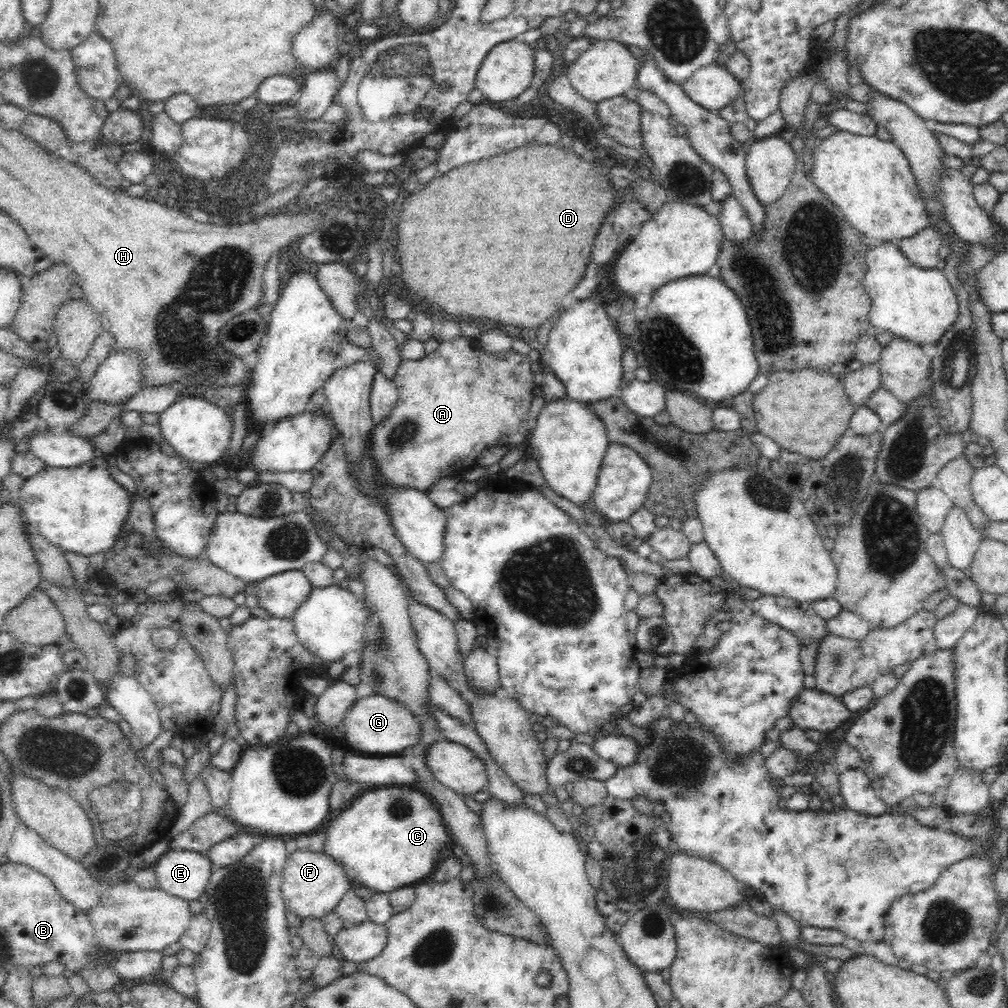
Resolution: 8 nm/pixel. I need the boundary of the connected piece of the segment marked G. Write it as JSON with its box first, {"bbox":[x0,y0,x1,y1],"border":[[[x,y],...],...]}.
{"bbox":[343,694,422,756],"border":[[[380,694],[357,698],[344,715],[343,722],[346,725],[346,742],[355,752],[379,756],[400,754],[408,746],[414,746],[422,740],[421,722],[412,711],[405,704]]]}

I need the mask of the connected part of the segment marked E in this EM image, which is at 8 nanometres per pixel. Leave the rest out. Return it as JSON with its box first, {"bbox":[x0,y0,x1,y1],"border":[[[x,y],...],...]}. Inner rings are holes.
{"bbox":[152,850,213,901],"border":[[[169,850],[158,858],[158,862],[152,865],[152,869],[154,869],[156,881],[158,881],[158,889],[162,889],[172,896],[192,901],[198,899],[204,892],[213,867],[207,854],[190,850]]]}

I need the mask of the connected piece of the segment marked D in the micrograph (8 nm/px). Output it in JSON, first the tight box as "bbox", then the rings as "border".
{"bbox":[388,144,620,329],"border":[[[548,144],[514,148],[514,150],[509,150],[500,154],[500,156],[491,156],[478,162],[464,164],[464,166],[453,168],[447,173],[434,177],[429,183],[420,186],[418,192],[413,193],[408,188],[405,194],[406,196],[402,196],[402,205],[398,212],[398,224],[394,227],[394,232],[398,234],[398,240],[394,238],[393,232],[392,239],[388,240],[388,243],[396,244],[394,246],[396,248],[394,258],[400,264],[400,278],[402,278],[404,286],[408,288],[408,292],[418,296],[420,302],[428,304],[428,308],[442,310],[442,312],[452,314],[456,318],[486,318],[486,320],[492,320],[492,322],[500,322],[500,324],[512,325],[520,329],[534,329],[556,315],[562,307],[564,296],[584,276],[586,264],[590,260],[588,240],[596,238],[604,216],[609,214],[614,202],[620,198],[618,191],[612,187],[608,174],[602,172],[600,163],[597,165],[592,163],[592,158],[590,159],[589,156],[586,157],[586,160],[582,160],[576,154],[568,152],[567,149],[548,146]]]}

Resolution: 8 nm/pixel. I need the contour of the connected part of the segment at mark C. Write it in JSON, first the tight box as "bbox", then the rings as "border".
{"bbox":[323,785,450,893],"border":[[[396,785],[366,789],[330,817],[323,829],[326,833],[323,852],[342,866],[353,888],[365,886],[374,892],[384,893],[408,886],[432,874],[442,858],[440,852],[446,848],[450,839],[441,812],[438,812],[438,808],[428,800],[426,794],[416,790],[396,788]]]}

